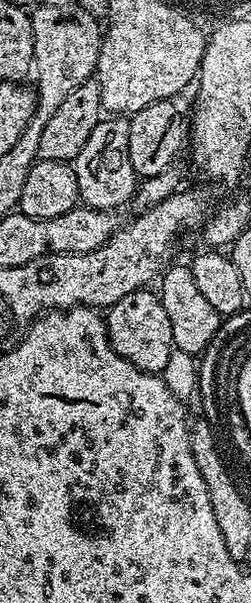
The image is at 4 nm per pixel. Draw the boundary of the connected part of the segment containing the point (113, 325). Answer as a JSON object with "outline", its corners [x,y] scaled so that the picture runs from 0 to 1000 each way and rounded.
{"outline":[[[590,476],[518,483],[518,489],[470,496],[470,502],[426,514],[422,537],[430,567],[454,582],[470,582],[470,589],[486,589],[486,595],[534,602],[534,609],[586,619],[637,622],[649,617],[693,574],[677,556],[677,529],[661,522],[661,509],[645,509],[633,484]]]}

